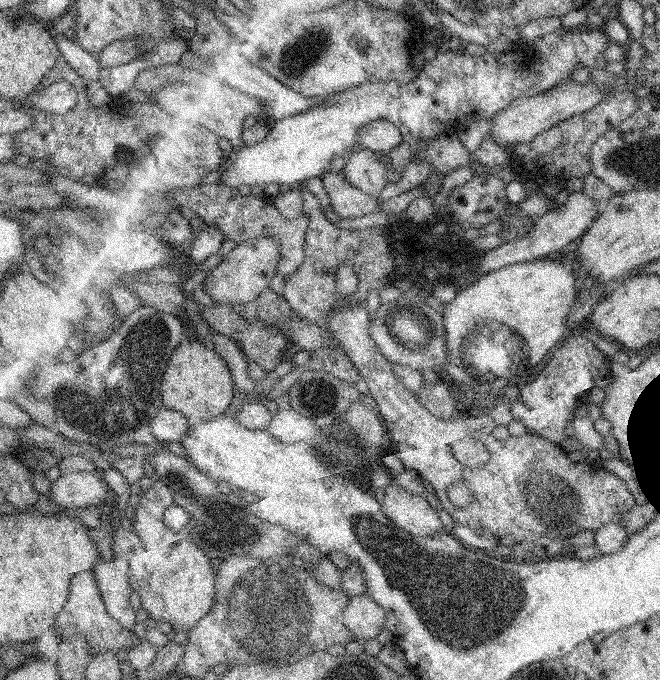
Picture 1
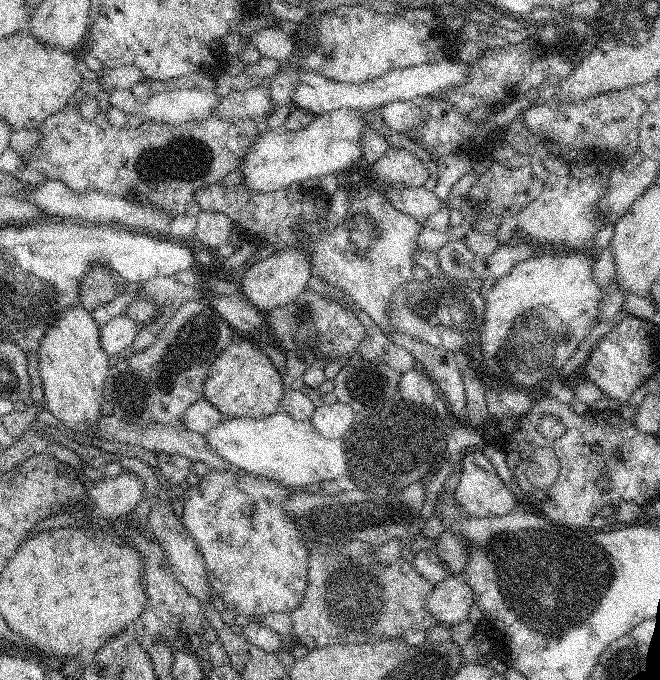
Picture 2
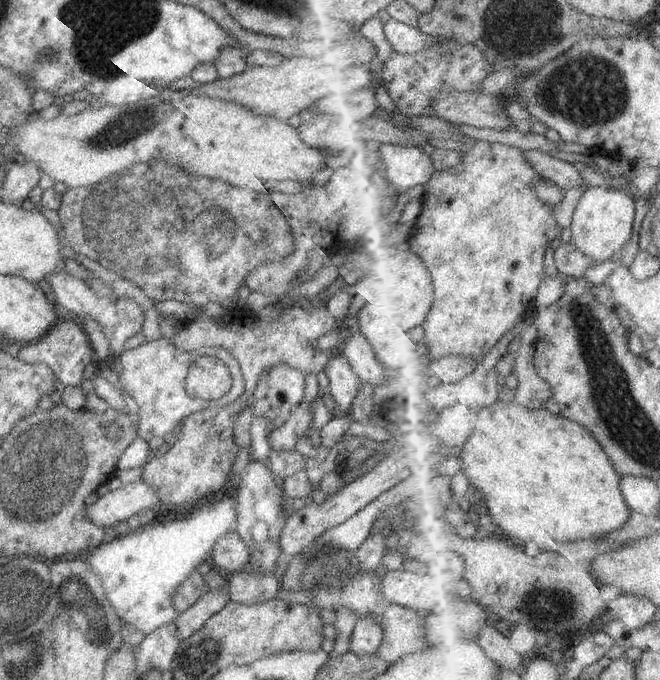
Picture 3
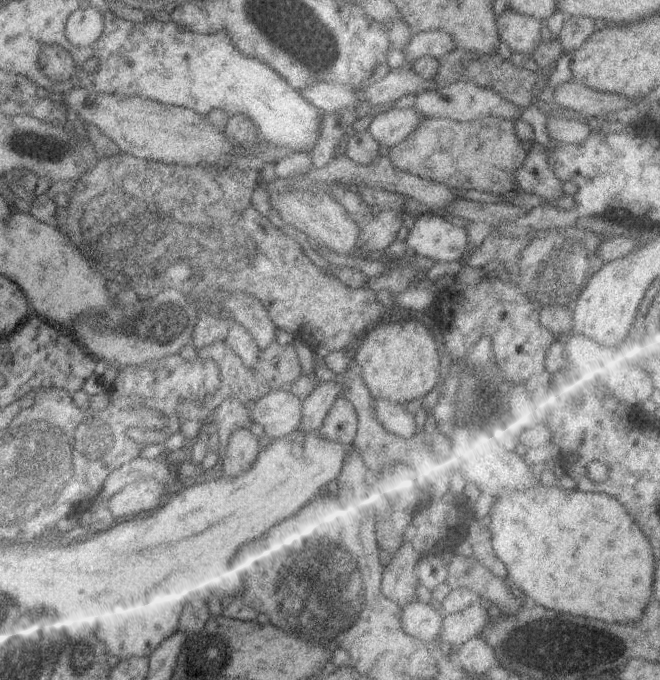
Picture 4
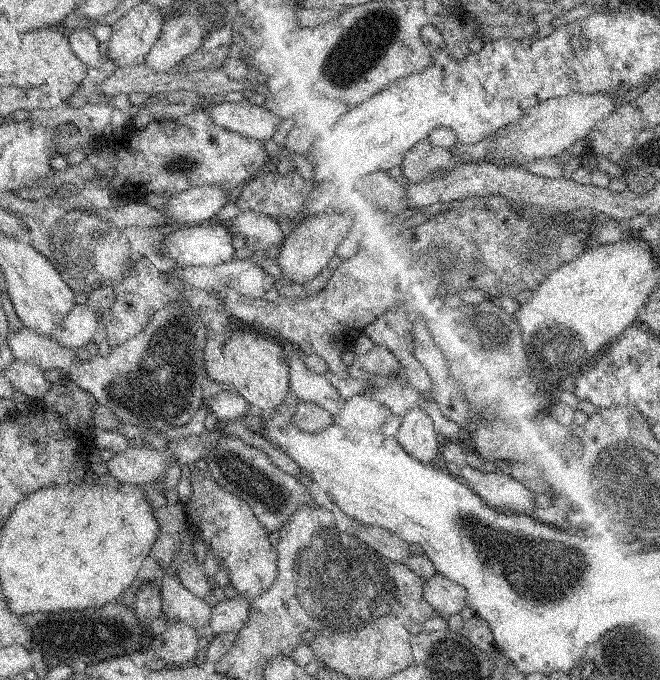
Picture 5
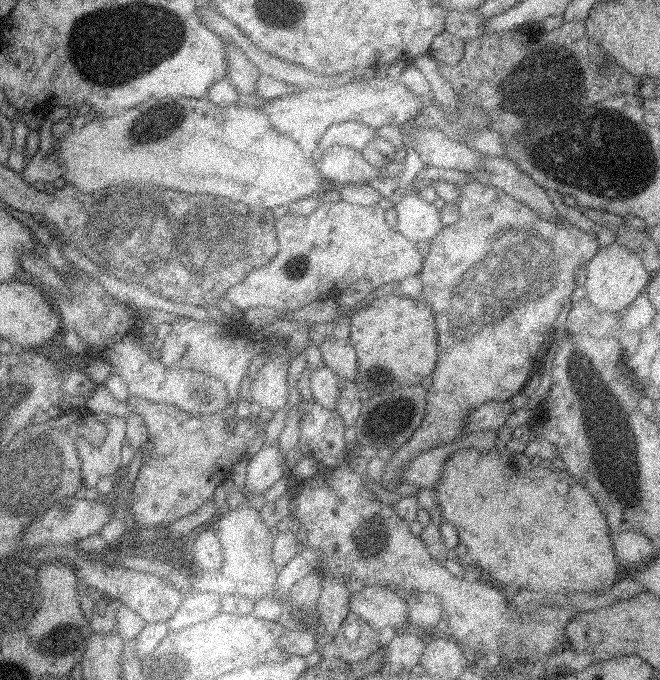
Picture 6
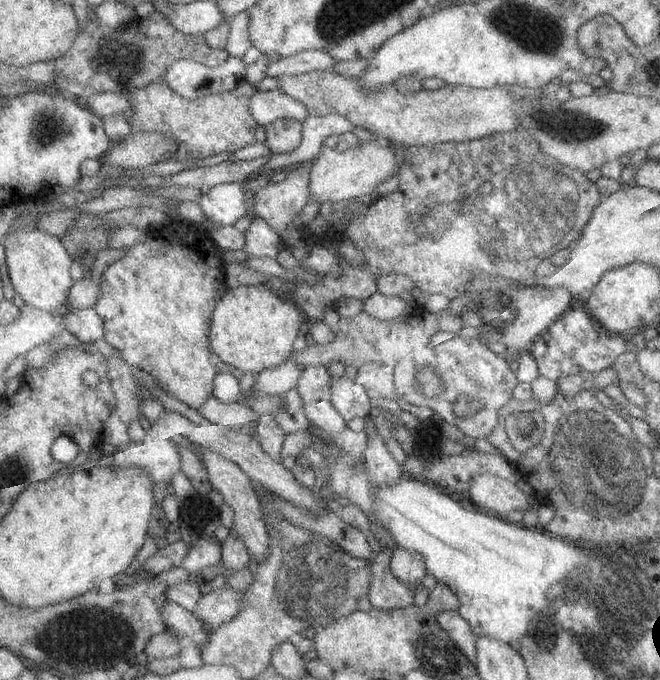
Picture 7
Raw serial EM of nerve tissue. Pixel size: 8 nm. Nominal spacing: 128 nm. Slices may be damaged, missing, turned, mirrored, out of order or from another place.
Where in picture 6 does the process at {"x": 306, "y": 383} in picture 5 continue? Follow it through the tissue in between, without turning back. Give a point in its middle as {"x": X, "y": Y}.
{"x": 264, "y": 469}

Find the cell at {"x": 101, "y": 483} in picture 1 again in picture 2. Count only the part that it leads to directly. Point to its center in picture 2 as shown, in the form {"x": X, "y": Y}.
{"x": 114, "y": 497}

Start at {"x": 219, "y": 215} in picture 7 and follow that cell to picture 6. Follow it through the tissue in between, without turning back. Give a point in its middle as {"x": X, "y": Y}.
{"x": 418, "y": 221}

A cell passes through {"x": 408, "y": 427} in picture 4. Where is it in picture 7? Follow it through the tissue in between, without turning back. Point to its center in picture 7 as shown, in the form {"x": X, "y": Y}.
{"x": 278, "y": 380}

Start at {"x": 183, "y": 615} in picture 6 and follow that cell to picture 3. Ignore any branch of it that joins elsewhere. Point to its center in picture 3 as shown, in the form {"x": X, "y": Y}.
{"x": 188, "y": 623}

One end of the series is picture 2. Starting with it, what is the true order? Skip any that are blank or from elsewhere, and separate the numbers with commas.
2, 1, 5, 4, 7, 3, 6

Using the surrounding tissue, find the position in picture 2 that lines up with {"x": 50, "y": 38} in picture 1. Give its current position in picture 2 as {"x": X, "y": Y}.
{"x": 75, "y": 54}

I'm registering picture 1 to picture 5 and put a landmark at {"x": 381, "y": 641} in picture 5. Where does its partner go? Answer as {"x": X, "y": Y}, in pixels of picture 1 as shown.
{"x": 307, "y": 677}

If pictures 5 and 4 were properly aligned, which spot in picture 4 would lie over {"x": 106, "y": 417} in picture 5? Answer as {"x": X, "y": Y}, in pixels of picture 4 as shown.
{"x": 549, "y": 430}

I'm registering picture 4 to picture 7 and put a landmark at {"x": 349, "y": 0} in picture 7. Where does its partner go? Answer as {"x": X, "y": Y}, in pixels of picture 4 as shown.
{"x": 302, "y": 25}

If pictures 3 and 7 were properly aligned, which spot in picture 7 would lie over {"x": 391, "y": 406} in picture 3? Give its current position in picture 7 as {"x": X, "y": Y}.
{"x": 278, "y": 403}

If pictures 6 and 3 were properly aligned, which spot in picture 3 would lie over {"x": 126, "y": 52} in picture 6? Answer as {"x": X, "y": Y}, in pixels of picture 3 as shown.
{"x": 105, "y": 29}

